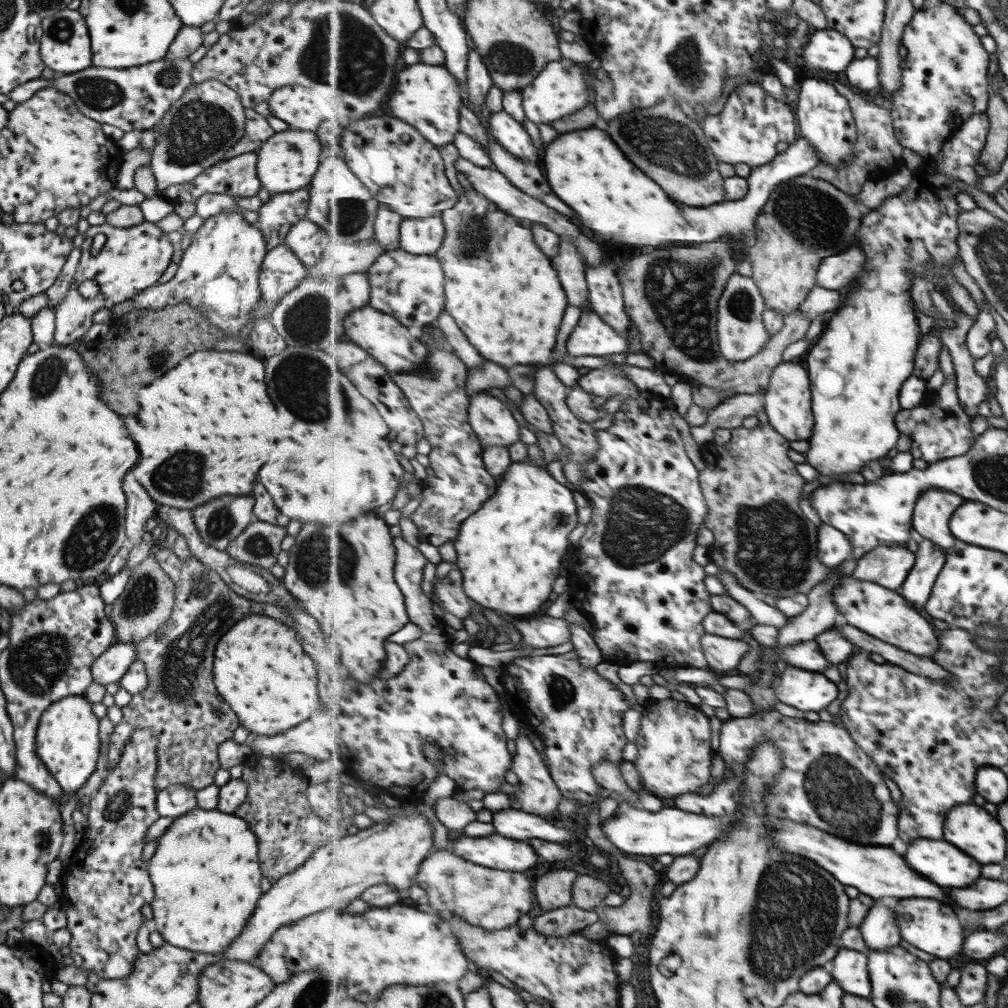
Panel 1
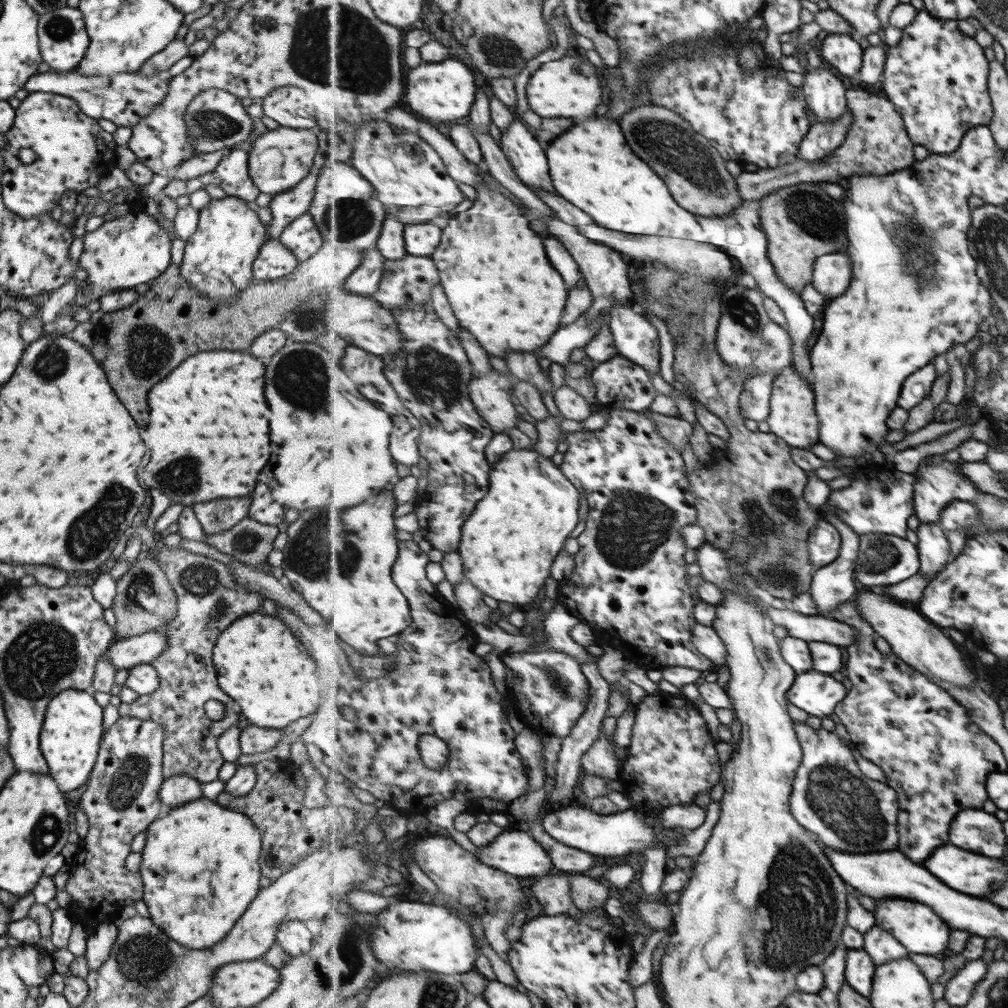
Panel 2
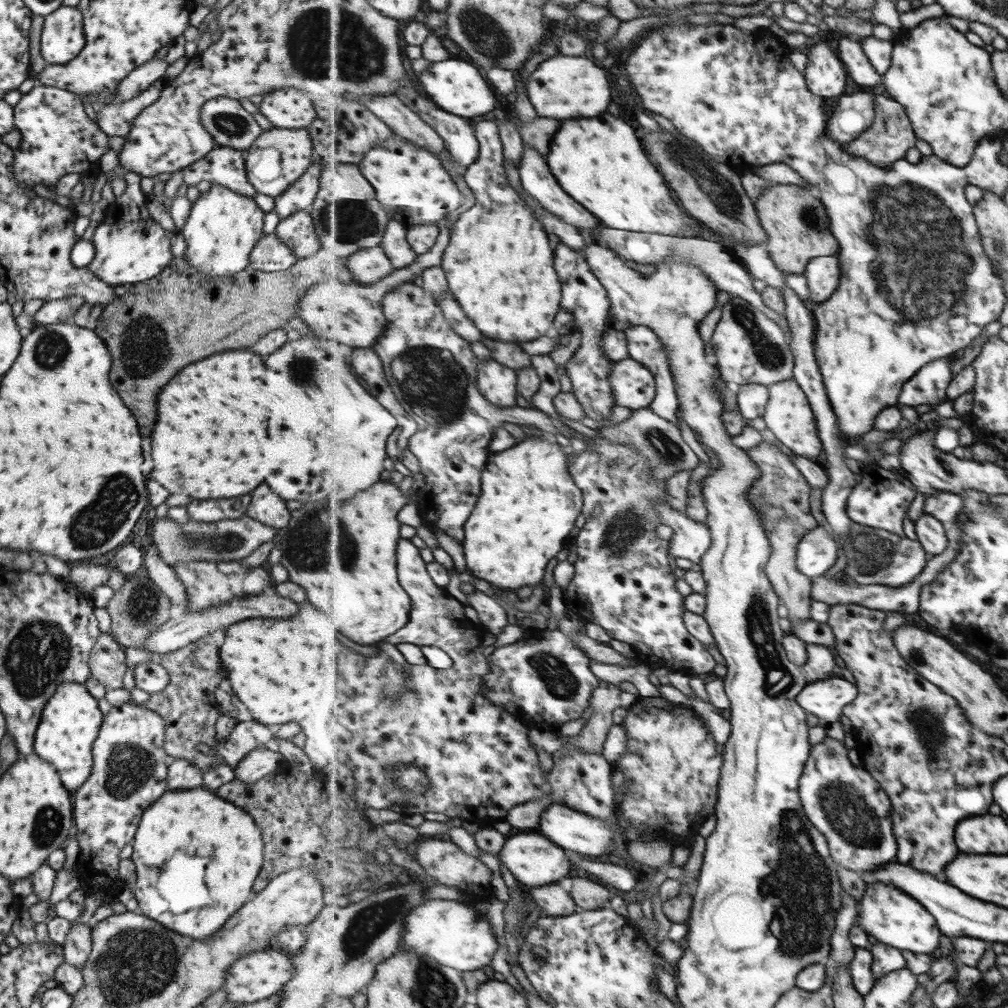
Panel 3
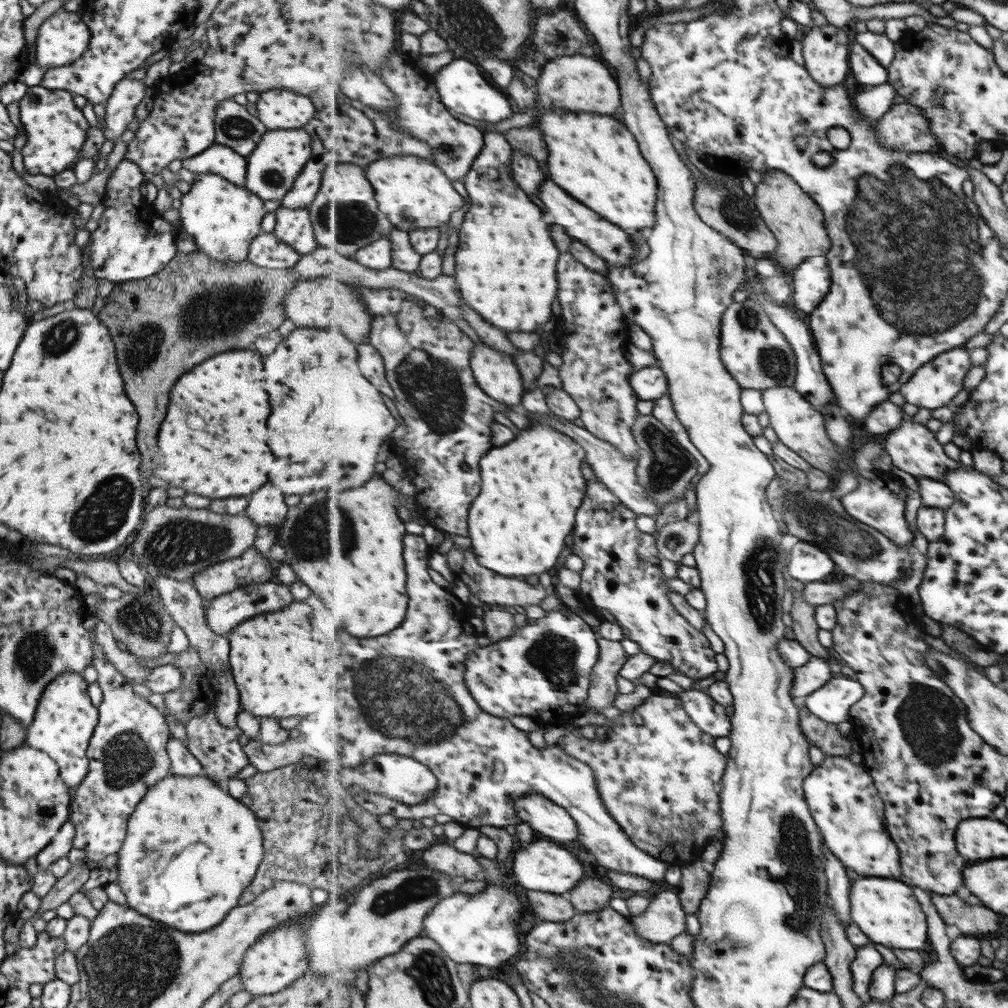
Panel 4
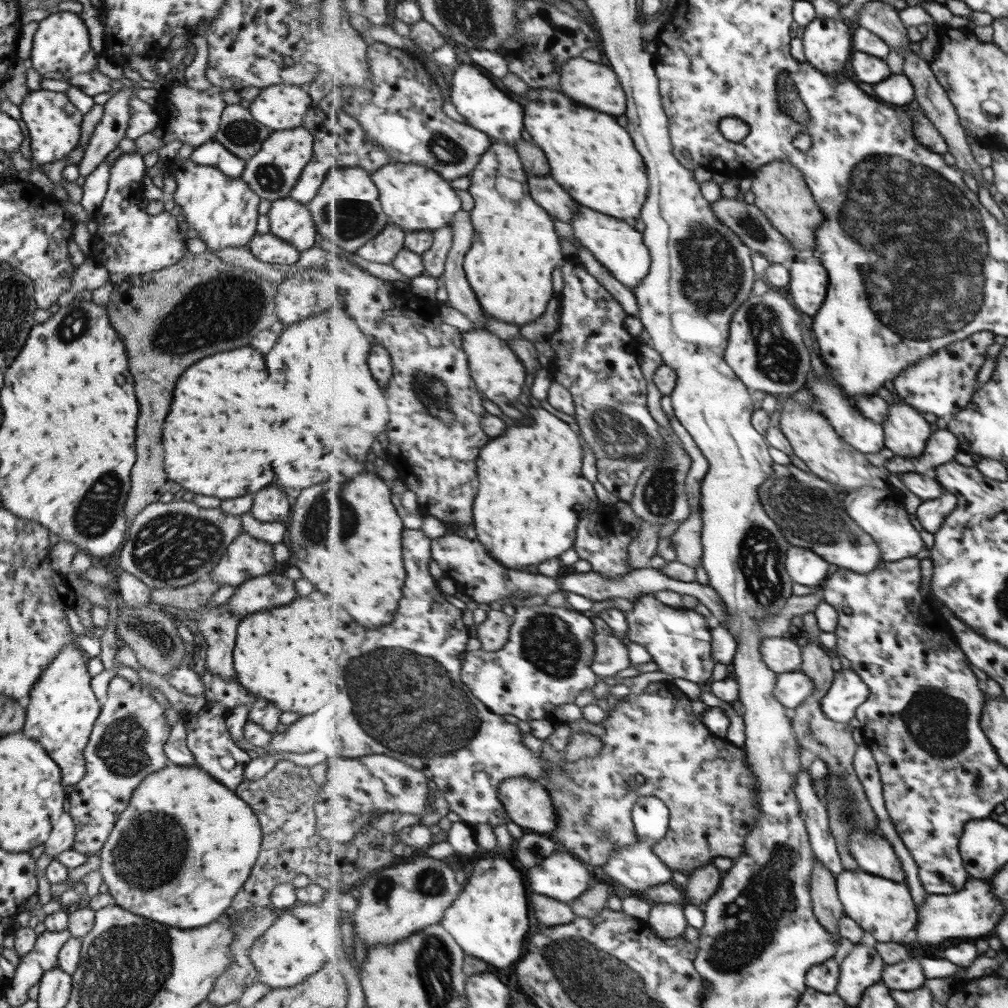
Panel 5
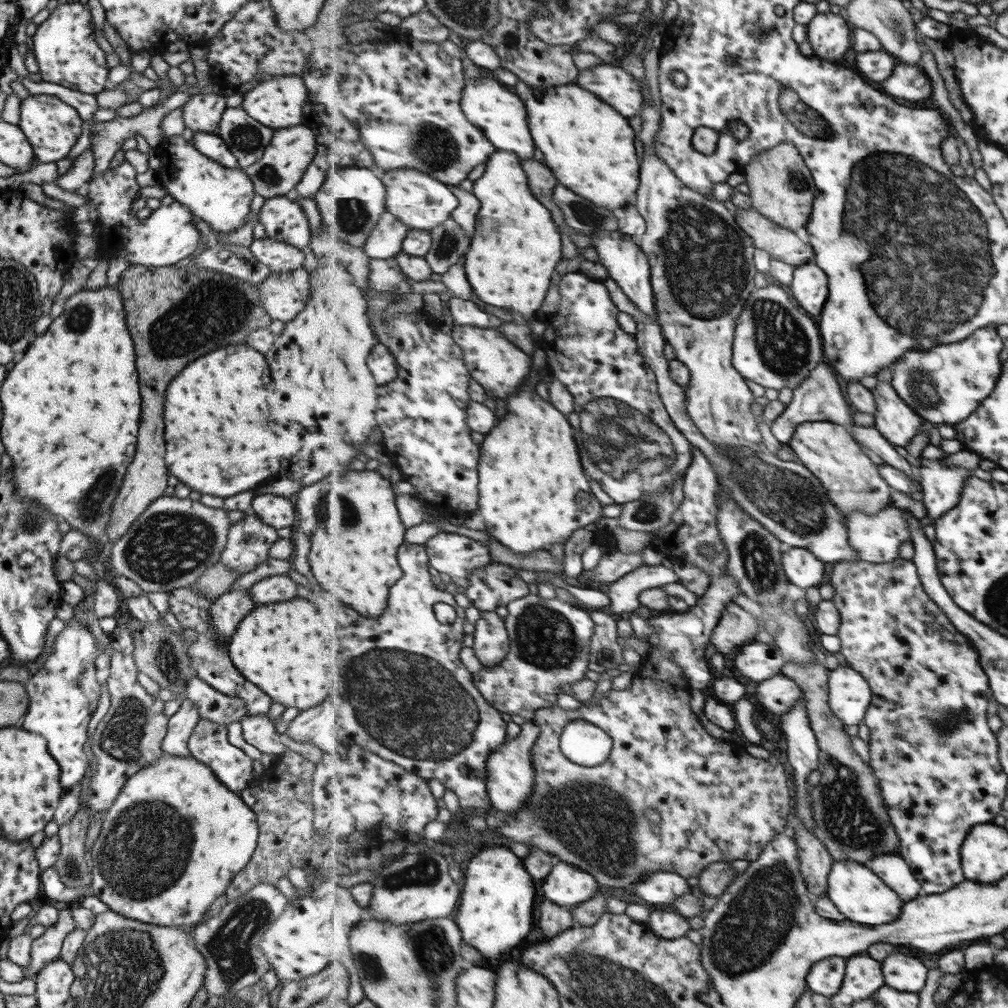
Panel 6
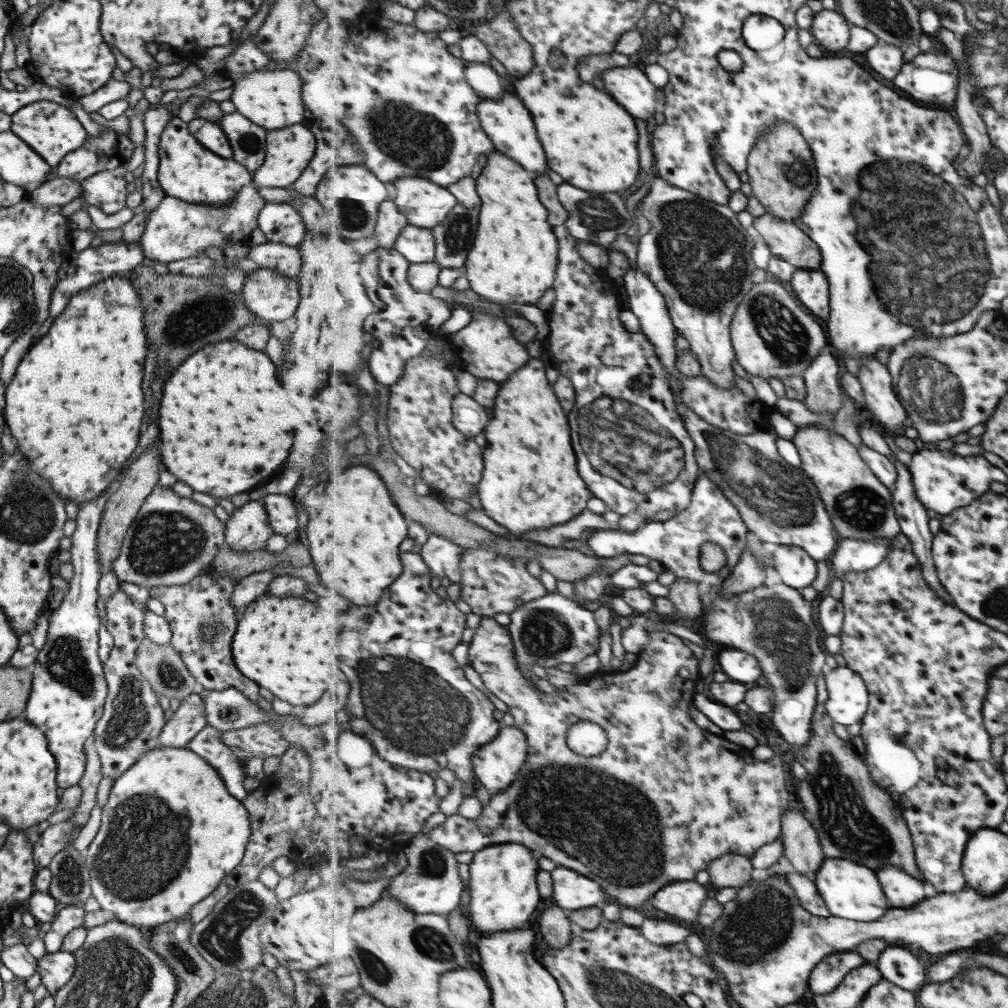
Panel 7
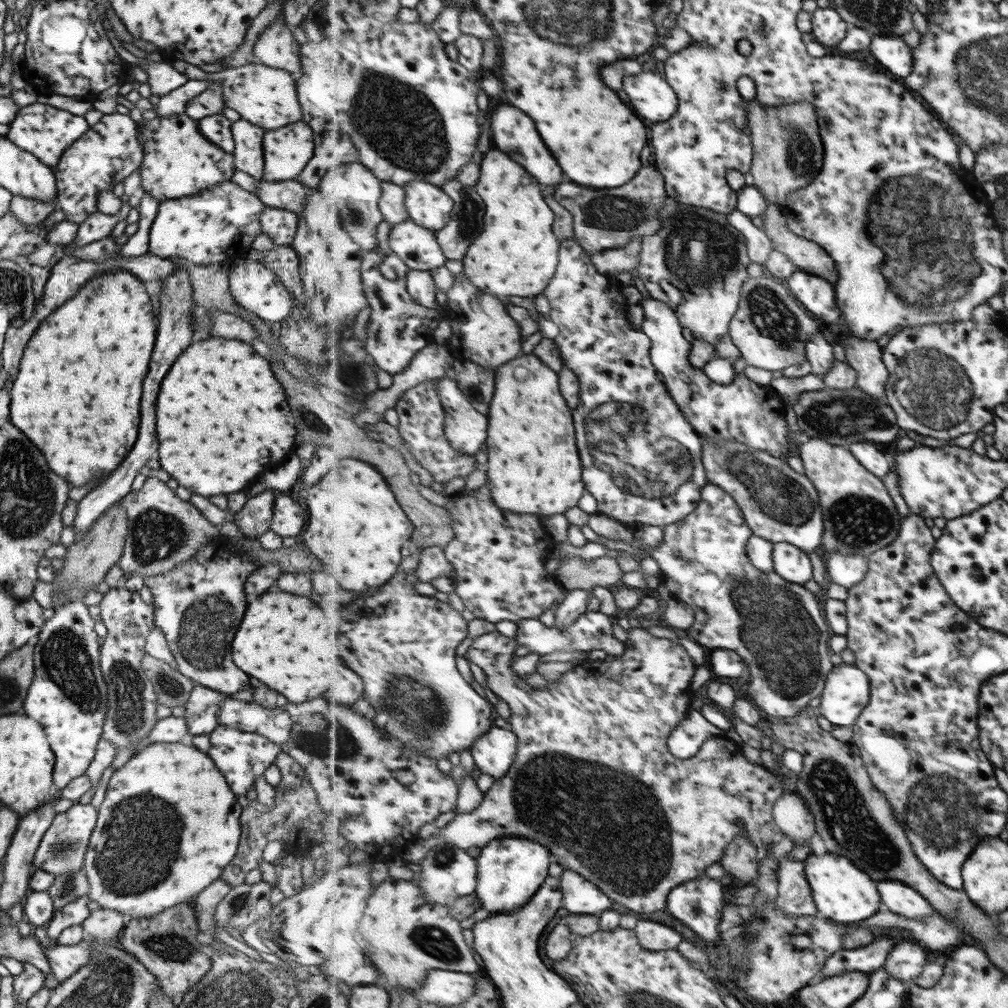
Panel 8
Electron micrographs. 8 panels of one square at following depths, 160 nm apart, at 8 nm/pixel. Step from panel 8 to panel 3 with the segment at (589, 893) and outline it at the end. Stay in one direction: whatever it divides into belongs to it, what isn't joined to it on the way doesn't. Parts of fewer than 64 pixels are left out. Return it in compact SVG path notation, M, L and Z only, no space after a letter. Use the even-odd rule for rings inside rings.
M537 832L531 834L519 833L509 837L504 849L497 857L501 861L501 865L506 865L517 876L519 882L523 882L527 886L545 886L545 884L553 884L553 882L567 878L573 870L565 850L561 850L555 844L550 838Z

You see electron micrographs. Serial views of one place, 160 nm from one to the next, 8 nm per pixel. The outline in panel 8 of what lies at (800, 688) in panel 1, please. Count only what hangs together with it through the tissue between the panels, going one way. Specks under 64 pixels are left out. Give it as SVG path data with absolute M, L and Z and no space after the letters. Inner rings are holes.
M841 663L828 676L824 694L820 697L820 712L823 717L837 726L854 726L864 708L871 702L872 685L868 674L851 664Z

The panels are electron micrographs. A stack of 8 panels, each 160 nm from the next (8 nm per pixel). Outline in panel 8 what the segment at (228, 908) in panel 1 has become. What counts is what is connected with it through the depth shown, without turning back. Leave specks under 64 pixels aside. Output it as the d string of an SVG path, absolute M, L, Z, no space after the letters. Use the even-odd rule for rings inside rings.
M187 741L144 743L139 746L139 750L133 753L121 768L112 772L105 788L103 801L96 809L97 818L88 840L81 868L86 874L86 881L88 882L88 901L95 901L101 908L115 909L125 919L151 918L154 914L173 908L177 904L190 903L205 886L209 886L213 880L220 878L222 868L235 854L240 837L238 818L242 811L241 805L235 801L235 797L236 795L227 786L223 775L215 768L208 756Z

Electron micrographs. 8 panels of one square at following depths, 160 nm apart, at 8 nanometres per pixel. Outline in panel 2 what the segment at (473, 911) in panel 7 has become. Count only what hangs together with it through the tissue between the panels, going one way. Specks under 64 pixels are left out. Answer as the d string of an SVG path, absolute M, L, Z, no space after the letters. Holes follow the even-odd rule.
M398 901L382 912L381 922L373 930L373 950L377 958L387 966L379 966L377 976L370 980L370 986L365 988L361 997L366 998L373 986L376 987L385 976L389 976L389 970L393 968L413 970L413 972L431 968L433 972L447 975L459 975L475 970L477 946L471 927L465 920L449 912L445 906L432 902Z

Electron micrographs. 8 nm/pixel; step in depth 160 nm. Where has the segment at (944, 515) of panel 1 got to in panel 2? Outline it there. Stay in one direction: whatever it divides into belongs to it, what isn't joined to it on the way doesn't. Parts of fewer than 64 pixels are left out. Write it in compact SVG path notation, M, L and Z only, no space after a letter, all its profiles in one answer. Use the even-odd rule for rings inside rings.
M942 460L937 463L922 463L918 468L917 480L913 482L913 501L915 516L923 523L939 523L941 512L953 501L972 501L981 495L978 486L965 474L960 471L957 462Z

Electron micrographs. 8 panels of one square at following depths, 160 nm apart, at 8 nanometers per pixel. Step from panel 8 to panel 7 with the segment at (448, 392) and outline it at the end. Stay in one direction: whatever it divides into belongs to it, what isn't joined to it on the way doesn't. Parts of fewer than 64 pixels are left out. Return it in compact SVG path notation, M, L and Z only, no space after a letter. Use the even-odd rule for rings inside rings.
M456 394L452 407L456 428L463 435L473 438L481 434L485 430L485 426L489 424L489 414L487 414L485 406L475 402L471 394Z

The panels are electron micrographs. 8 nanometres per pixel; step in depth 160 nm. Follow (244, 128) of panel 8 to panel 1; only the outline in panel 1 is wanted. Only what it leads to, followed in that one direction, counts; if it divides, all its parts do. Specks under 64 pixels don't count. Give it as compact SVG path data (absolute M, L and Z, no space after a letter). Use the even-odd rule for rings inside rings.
M206 80L197 84L189 84L184 93L168 108L163 118L153 127L158 132L155 147L150 151L151 155L151 175L155 178L157 194L160 194L167 186L177 184L187 184L195 179L197 174L201 174L205 168L214 166L223 160L235 143L244 133L244 106L240 103L240 98L234 90L225 86L217 80Z

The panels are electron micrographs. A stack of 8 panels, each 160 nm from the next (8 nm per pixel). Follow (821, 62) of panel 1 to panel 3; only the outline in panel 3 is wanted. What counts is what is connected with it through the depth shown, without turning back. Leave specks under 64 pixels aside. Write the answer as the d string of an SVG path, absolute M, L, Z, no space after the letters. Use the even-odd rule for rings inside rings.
M843 37L839 40L837 52L848 66L849 74L855 83L862 86L879 86L884 82L882 74L873 66L862 43Z

